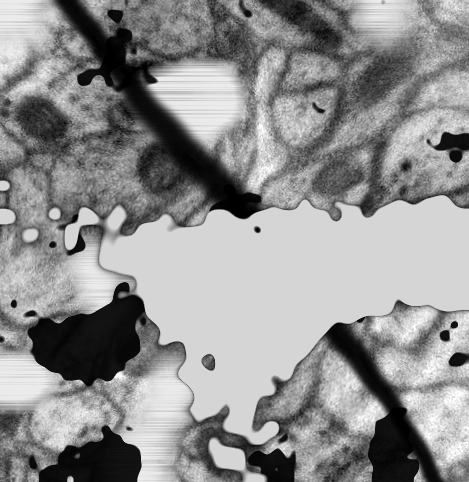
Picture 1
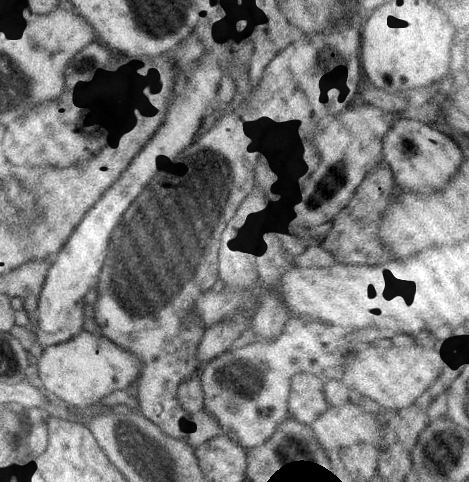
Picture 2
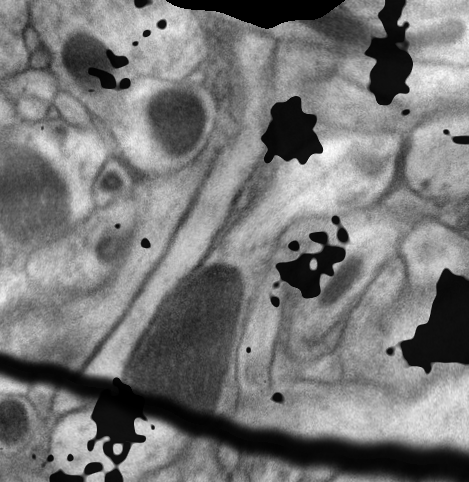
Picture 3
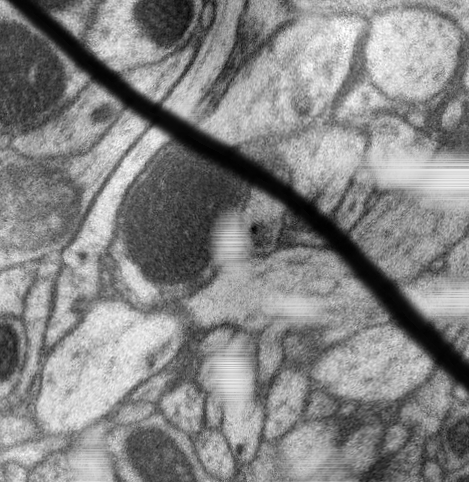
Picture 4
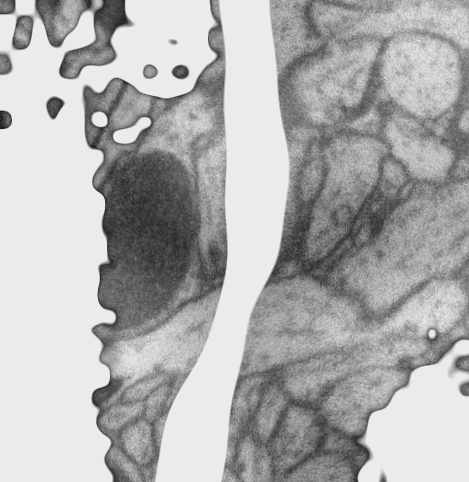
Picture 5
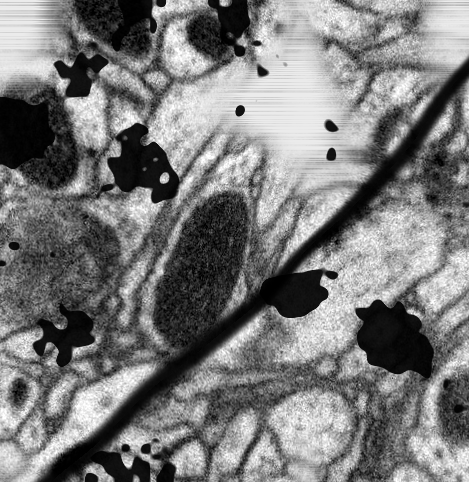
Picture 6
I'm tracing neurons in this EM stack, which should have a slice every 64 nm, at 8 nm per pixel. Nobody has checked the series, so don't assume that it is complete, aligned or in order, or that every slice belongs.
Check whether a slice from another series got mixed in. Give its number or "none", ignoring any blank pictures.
none

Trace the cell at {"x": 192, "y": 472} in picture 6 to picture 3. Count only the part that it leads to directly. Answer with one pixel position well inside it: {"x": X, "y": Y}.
{"x": 189, "y": 375}

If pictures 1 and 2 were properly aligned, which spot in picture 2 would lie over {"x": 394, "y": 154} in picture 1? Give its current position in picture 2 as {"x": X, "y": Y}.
{"x": 371, "y": 49}

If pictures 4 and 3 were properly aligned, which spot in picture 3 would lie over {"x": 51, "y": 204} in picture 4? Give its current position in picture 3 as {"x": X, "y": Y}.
{"x": 56, "y": 339}

